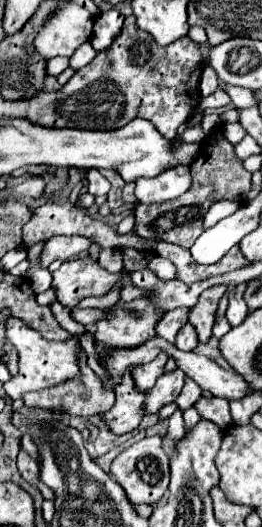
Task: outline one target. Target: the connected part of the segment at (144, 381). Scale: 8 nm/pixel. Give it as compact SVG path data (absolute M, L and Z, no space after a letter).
M161 351L151 363L145 363L145 365L135 367L131 371L131 375L133 375L133 385L137 387L137 391L147 393L155 385L155 381L159 379L159 375L163 373L165 363L167 363L167 355Z

